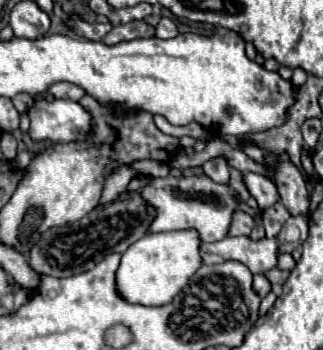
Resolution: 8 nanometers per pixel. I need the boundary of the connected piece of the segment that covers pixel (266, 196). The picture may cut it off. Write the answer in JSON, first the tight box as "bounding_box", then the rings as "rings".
{"bounding_box":[244,173,280,209],"rings":[[[244,173],[244,183],[246,183],[246,189],[250,191],[250,195],[258,201],[260,209],[268,209],[280,199],[278,191],[276,191],[276,185],[264,175]]]}

